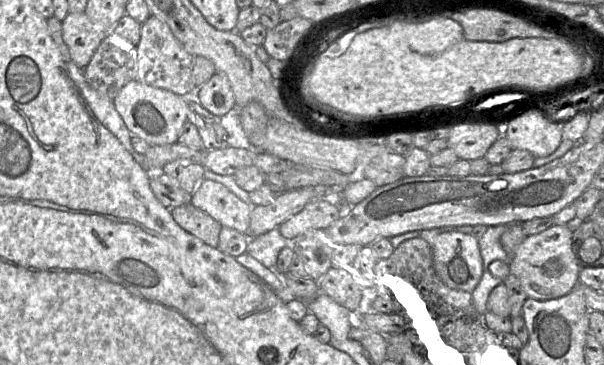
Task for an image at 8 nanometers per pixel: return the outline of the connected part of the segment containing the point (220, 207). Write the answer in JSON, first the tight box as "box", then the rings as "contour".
{"box":[191,178,256,233],"contour":[[[205,178],[192,194],[191,203],[212,216],[222,227],[250,233],[251,212],[256,205],[244,202],[222,183]]]}

